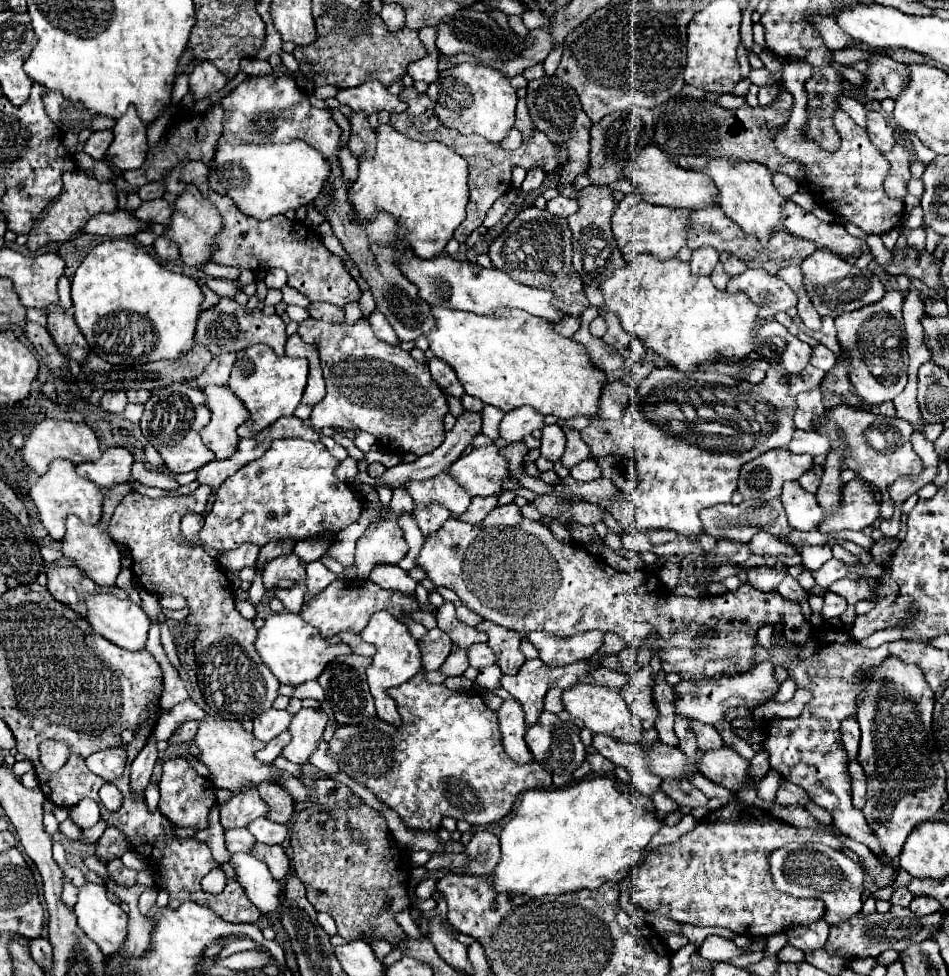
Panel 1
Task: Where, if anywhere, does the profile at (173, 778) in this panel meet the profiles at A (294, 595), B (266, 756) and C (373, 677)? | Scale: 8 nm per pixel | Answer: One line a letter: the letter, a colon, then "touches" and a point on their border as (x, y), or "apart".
A: apart
B: apart
C: apart

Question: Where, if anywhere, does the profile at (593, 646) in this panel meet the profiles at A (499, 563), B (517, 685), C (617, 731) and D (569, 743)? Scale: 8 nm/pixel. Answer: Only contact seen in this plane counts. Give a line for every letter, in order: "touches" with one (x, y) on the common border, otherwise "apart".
A: touches (563, 636)
B: touches (562, 665)
C: apart
D: apart

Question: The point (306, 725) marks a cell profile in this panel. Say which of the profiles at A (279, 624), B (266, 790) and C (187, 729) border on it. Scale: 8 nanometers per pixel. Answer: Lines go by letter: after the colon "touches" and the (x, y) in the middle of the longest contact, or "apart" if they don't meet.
A: apart
B: apart
C: apart

